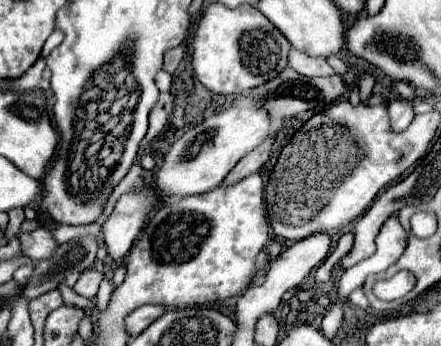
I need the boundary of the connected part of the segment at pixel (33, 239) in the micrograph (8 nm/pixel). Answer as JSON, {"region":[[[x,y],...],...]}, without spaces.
{"region":[[[38,227],[32,233],[20,233],[18,237],[20,237],[20,243],[22,243],[24,255],[34,259],[34,261],[50,259],[50,255],[54,255],[54,249],[58,249],[58,243],[54,243],[52,231],[44,229],[44,227]]]}

